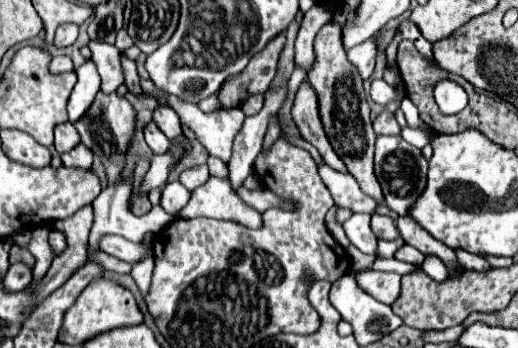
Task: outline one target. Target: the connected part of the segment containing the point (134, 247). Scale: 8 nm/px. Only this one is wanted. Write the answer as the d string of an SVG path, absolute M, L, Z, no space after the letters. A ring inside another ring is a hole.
M108 234L104 238L100 238L100 250L106 252L106 254L112 254L124 262L138 262L144 254L146 254L146 248L142 244L136 244L136 242L130 242L122 236L114 236L114 234Z

